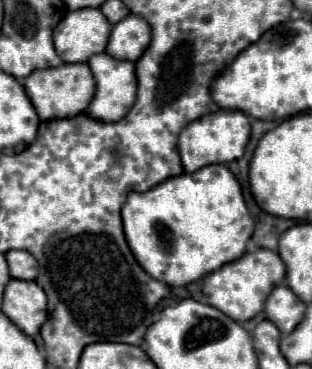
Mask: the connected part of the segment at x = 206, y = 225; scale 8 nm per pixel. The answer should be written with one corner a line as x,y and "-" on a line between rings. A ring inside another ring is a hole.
210,165
202,167
196,173
182,173
178,177
170,177
160,185
148,189
146,193
132,191
122,205
122,223
136,261
148,275
170,287
188,285
220,269
224,263
242,257
246,251
246,241
252,237
254,231
254,219
246,209
240,185
230,173
230,169
224,165

